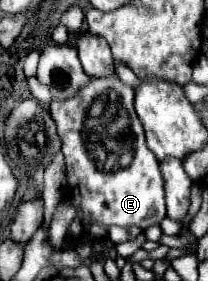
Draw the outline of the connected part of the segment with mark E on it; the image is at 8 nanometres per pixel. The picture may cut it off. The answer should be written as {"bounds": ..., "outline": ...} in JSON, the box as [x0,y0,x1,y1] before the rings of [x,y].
{"bounds":[50,78,166,230],"outline":[[[92,78],[74,98],[66,102],[52,100],[50,114],[58,126],[62,140],[62,154],[66,160],[66,178],[70,190],[80,190],[80,206],[98,206],[100,226],[136,226],[146,230],[152,224],[158,224],[166,218],[164,202],[164,178],[160,174],[160,162],[148,150],[142,122],[136,118],[134,110],[134,90],[128,88],[118,78]]]}

